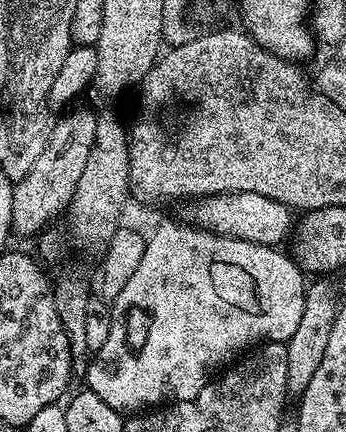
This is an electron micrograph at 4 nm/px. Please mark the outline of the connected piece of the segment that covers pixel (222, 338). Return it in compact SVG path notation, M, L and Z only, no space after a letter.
M168 220L165 224L158 225L153 230L152 236L150 234L147 237L145 253L142 254L138 268L128 279L118 298L110 304L112 309L110 335L107 336L106 343L102 345L102 350L94 353L88 365L87 391L98 394L98 398L102 398L102 402L106 402L106 406L110 406L121 414L140 414L145 410L155 409L157 406L175 404L177 400L192 400L205 388L209 380L213 379L225 366L231 365L241 354L247 353L253 346L260 346L265 342L287 341L297 329L298 322L301 321L306 276L300 271L291 255L284 253L283 256L279 247L270 244L235 240L233 236L217 236L215 232L205 232L203 228L197 228L191 223L183 223L175 224L174 221Z

